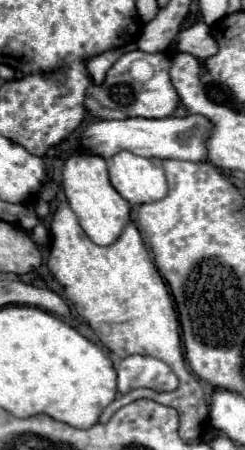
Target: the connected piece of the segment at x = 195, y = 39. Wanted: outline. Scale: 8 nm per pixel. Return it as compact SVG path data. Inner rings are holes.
M198 21L196 25L180 31L178 37L174 39L174 43L170 45L170 49L174 49L174 47L176 47L176 51L190 53L190 55L198 57L200 61L218 53L218 43L214 41L210 27L202 21Z

